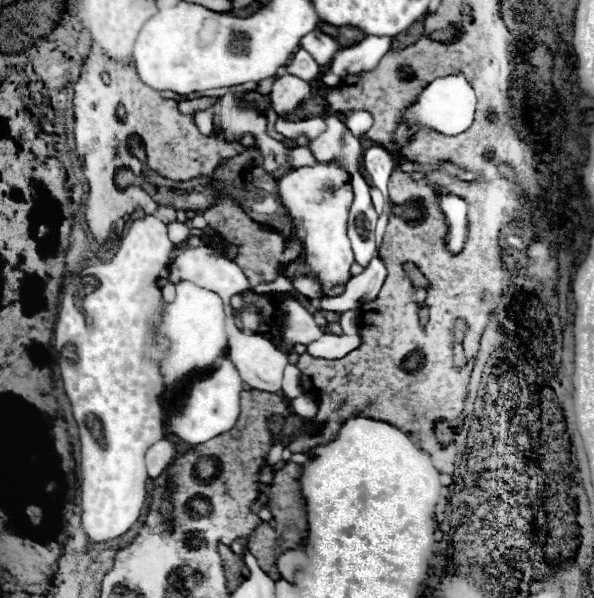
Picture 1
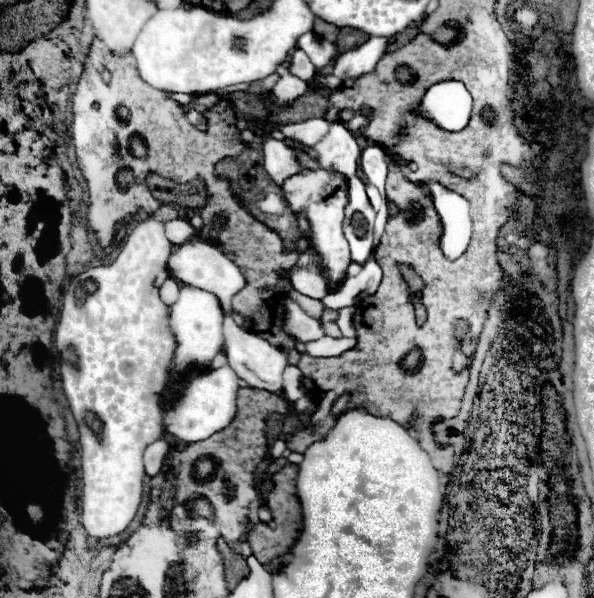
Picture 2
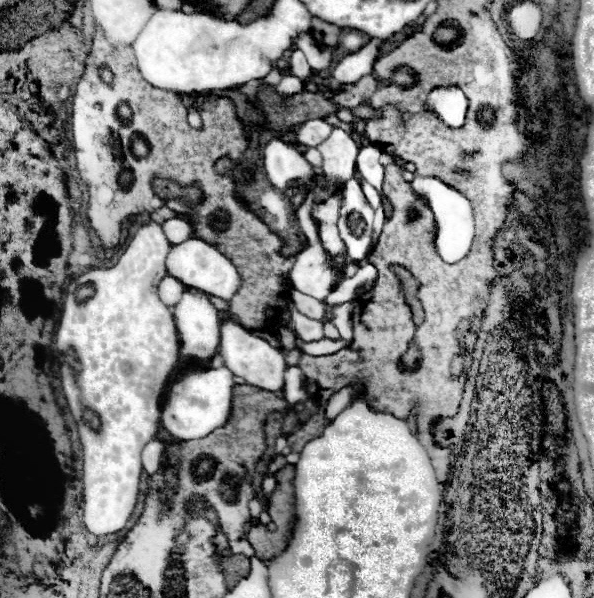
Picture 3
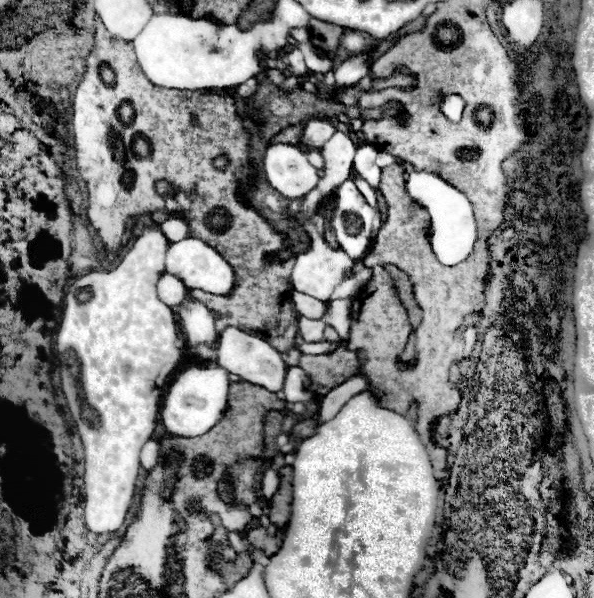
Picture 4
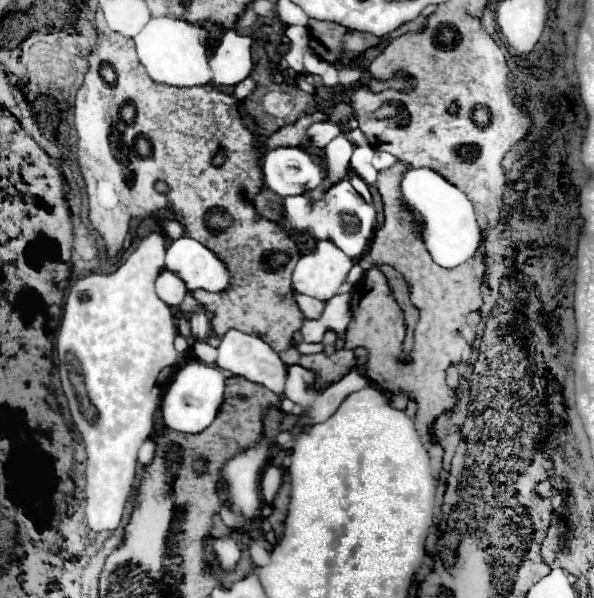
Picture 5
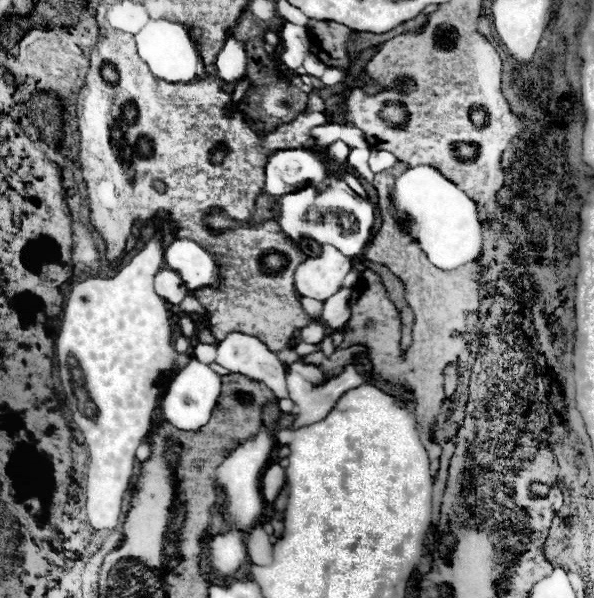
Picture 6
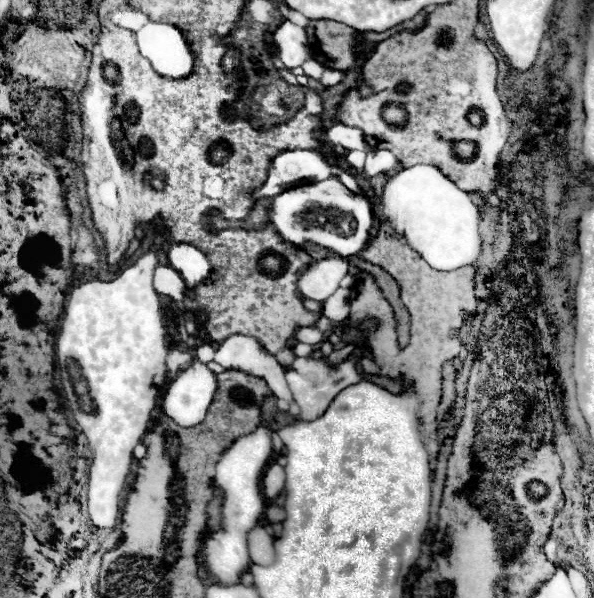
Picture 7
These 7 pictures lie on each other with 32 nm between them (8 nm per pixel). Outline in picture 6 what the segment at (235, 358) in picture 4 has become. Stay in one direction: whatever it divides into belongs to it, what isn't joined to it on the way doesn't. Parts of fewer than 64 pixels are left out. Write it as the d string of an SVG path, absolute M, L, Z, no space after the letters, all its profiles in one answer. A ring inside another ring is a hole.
M230 332L218 344L216 364L230 372L238 372L264 382L274 394L286 390L286 366L274 352L268 350L264 342L254 336Z

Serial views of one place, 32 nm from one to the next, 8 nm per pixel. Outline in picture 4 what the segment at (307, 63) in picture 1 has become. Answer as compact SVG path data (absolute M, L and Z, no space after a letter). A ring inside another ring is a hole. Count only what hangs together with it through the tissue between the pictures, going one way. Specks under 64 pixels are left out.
M296 50L294 54L290 54L290 58L292 58L292 70L294 70L294 74L304 74L304 76L308 76L308 68L306 68L306 62L304 62L302 52Z

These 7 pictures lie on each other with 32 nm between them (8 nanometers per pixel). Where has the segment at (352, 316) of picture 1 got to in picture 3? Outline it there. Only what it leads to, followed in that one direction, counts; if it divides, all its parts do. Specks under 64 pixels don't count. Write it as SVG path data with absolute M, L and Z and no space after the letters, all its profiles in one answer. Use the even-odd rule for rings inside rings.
M352 303L338 304L330 308L332 313L331 323L333 323L339 333L340 337L346 340L352 339L353 329L352 329L352 312L353 312Z

